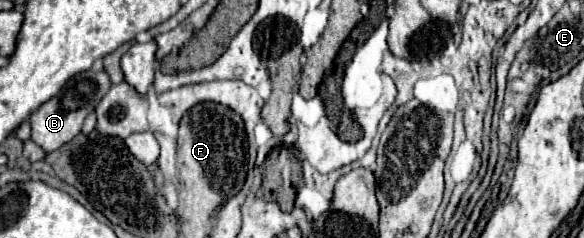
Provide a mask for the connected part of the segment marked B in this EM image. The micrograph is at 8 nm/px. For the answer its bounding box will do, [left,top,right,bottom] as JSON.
[30,70,110,152]

